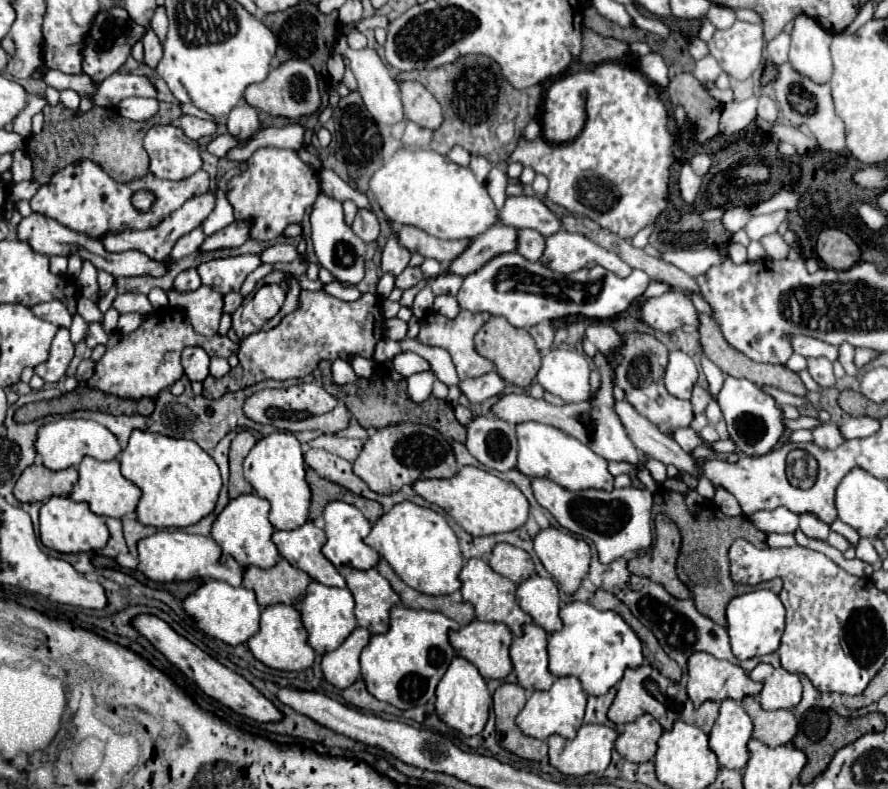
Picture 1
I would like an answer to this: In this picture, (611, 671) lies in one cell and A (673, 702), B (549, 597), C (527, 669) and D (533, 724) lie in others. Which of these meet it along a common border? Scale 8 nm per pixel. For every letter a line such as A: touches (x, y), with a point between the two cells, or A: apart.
A: touches (628, 668)
B: touches (560, 619)
C: touches (547, 659)
D: touches (578, 679)

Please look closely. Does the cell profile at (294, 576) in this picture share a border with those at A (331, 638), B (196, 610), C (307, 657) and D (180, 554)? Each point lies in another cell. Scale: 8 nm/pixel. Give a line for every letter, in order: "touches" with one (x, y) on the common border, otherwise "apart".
A: touches (305, 593)
B: touches (254, 593)
C: touches (281, 603)
D: touches (242, 577)

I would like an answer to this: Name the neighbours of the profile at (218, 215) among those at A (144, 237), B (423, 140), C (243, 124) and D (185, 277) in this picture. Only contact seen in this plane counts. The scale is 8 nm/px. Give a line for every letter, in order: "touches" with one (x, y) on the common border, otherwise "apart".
A: touches (212, 209)
B: apart
C: apart
D: apart

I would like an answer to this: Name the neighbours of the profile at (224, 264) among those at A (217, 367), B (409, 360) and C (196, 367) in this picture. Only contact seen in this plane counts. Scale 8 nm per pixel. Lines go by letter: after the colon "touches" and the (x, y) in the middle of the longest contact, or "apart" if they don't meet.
A: apart
B: apart
C: apart

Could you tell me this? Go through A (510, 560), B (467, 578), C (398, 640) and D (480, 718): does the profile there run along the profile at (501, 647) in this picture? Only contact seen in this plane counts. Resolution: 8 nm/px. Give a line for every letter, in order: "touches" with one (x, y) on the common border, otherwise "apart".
A: apart
B: touches (499, 622)
C: touches (450, 642)
D: touches (474, 665)

